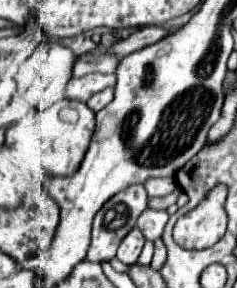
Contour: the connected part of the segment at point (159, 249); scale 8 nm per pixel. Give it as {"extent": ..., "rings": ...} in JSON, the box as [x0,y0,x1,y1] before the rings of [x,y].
{"extent":[150,240,166,270],"rings":[[[156,240],[154,246],[156,246],[156,250],[154,250],[154,258],[152,258],[152,264],[150,266],[154,270],[160,270],[164,266],[164,262],[166,262],[166,246],[164,246],[162,240]]]}

